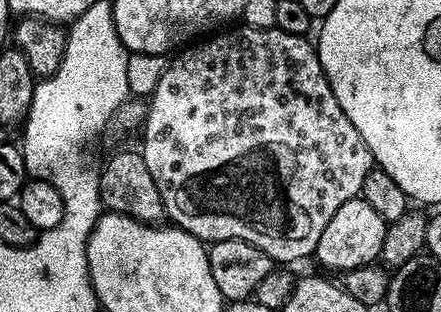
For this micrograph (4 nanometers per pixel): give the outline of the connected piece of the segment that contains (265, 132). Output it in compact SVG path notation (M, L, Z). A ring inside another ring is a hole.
M248 25L238 28L231 29L228 33L216 32L198 43L188 44L182 52L175 55L180 57L170 58L165 75L161 75L161 80L150 95L147 118L141 126L141 152L145 159L145 167L149 175L153 175L153 183L157 183L157 191L163 200L166 216L172 217L170 220L178 228L192 233L200 241L244 241L265 251L265 255L269 255L275 263L299 261L302 257L310 258L321 239L321 231L325 231L325 223L333 219L337 207L362 194L365 175L369 175L373 168L373 158L357 127L349 123L349 115L341 111L341 103L337 103L337 95L333 95L333 87L329 87L329 79L321 67L316 46L312 42L310 45L307 37L289 35L276 28L254 29Z

